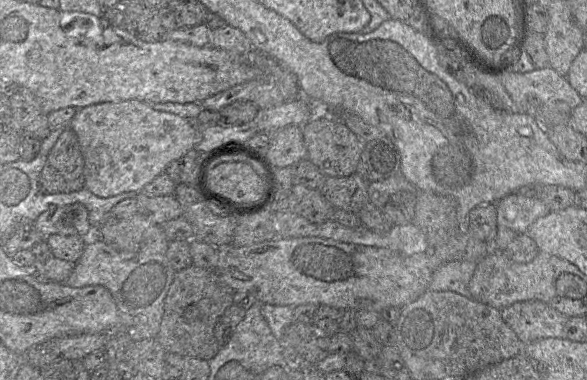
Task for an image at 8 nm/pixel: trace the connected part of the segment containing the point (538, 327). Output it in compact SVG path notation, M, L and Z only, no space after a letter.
M538 300L516 302L503 308L501 316L524 346L546 338L565 339L565 325L569 320Z

